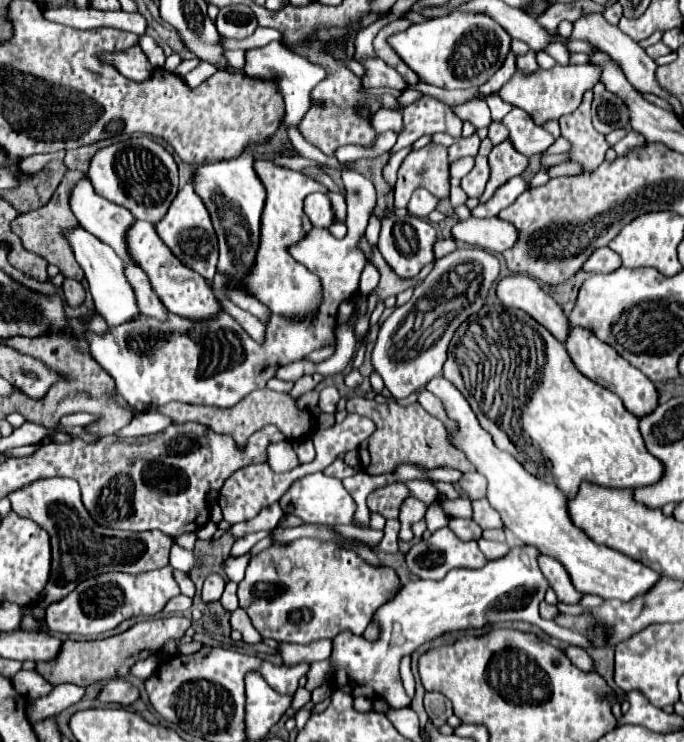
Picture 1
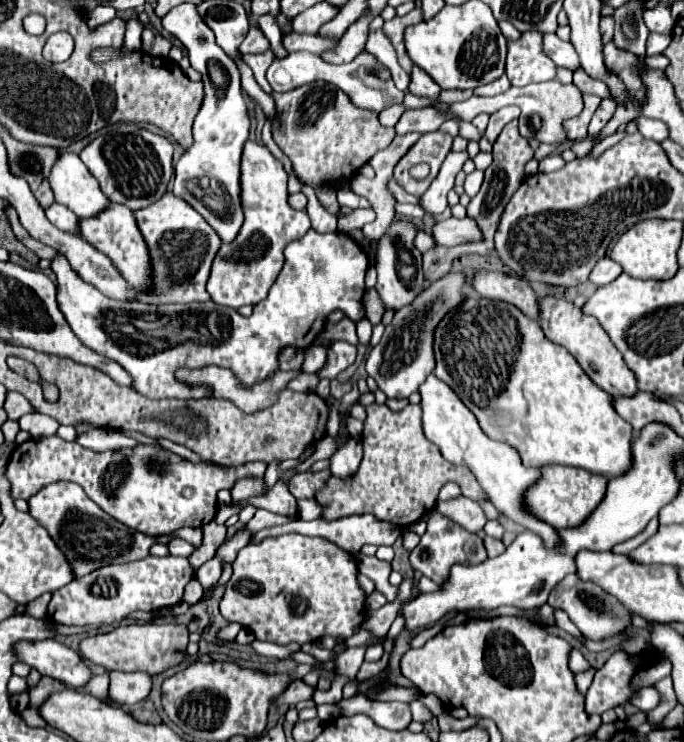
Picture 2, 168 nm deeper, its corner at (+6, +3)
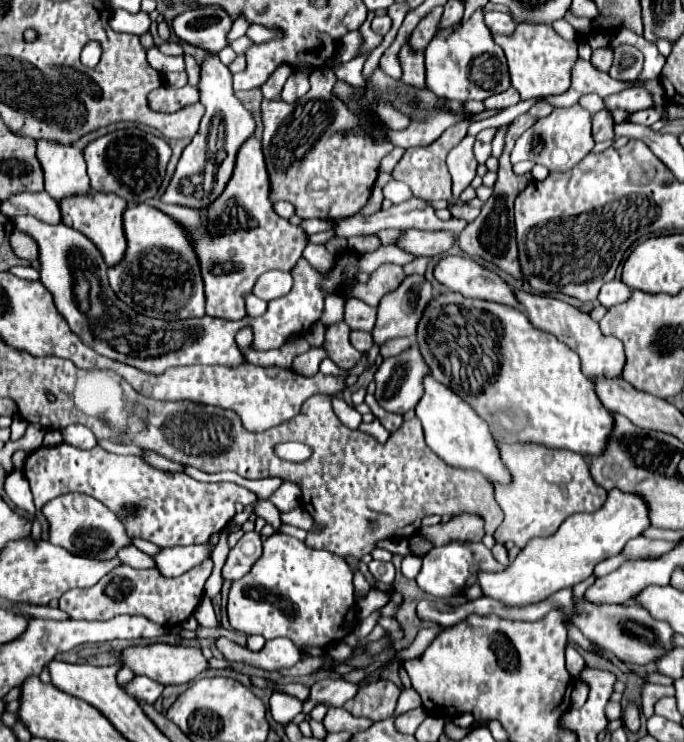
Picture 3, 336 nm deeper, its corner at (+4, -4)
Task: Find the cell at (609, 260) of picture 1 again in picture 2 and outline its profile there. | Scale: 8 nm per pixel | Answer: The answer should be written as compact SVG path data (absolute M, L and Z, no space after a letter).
M603 256L603 258L595 264L595 268L591 270L589 280L591 280L595 286L601 286L601 284L613 282L621 272L623 272L623 270L621 270L621 266L619 266L617 262L613 262L609 256Z

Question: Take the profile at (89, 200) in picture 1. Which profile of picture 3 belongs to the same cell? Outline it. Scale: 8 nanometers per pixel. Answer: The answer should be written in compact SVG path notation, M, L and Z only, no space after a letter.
M37 139L37 159L45 173L45 191L55 199L67 195L89 193L89 177L85 173L83 151L73 145Z

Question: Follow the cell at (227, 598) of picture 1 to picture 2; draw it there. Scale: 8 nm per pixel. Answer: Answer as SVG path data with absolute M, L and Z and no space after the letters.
M257 510L257 514L245 524L245 528L249 532L257 532L257 530L263 530L263 528L269 528L269 526L277 526L277 524L285 524L289 522L291 518L287 516L279 516L279 514L273 514L273 512L267 512L267 510Z

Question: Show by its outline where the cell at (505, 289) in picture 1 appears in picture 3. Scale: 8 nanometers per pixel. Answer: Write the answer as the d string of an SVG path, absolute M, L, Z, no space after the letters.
M443 257L435 269L435 279L451 291L461 293L463 297L495 301L511 307L519 307L519 301L513 295L513 289L493 271L485 269L471 257Z

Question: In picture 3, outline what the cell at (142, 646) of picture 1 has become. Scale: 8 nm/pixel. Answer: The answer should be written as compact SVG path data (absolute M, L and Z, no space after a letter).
M147 645L147 647L129 647L121 653L121 661L125 661L125 665L129 669L135 671L135 675L147 675L149 679L161 683L161 685L183 685L183 683L191 683L197 675L201 675L203 671L209 669L209 661L203 657L201 649L197 647L181 647L181 645Z

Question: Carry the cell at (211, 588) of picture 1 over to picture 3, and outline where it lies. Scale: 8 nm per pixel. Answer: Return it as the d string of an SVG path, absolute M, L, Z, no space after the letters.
M245 533L239 543L229 551L227 563L223 567L223 579L229 581L237 581L241 577L245 577L251 567L257 563L257 559L261 557L261 537L259 533Z

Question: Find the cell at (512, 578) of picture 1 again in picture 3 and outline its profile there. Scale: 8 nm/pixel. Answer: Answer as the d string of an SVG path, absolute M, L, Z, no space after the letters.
M611 491L607 503L595 513L575 513L561 523L555 535L531 539L517 559L501 573L479 573L479 585L487 597L513 607L531 605L547 599L559 589L585 581L597 563L619 555L625 543L649 527L647 505L637 495Z

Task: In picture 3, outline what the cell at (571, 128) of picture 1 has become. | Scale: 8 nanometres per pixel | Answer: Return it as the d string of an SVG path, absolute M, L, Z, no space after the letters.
M627 89L623 95L611 95L605 99L607 107L611 109L629 109L629 111L641 111L653 107L653 95L647 89Z

